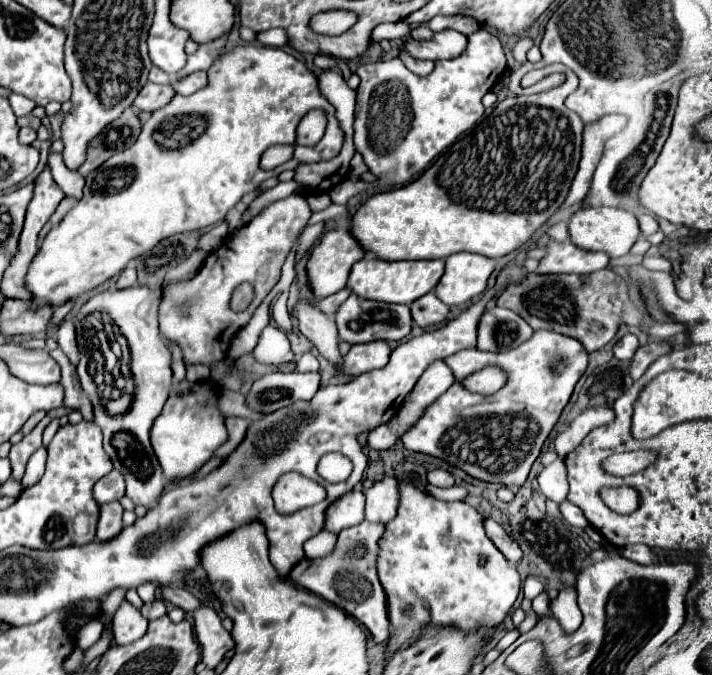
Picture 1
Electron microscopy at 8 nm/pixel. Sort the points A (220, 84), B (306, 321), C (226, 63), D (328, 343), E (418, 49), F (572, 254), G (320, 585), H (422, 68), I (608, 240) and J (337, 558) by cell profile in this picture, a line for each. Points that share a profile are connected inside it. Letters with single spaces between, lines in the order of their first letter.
A C
B D
E
F
G J
H
I

